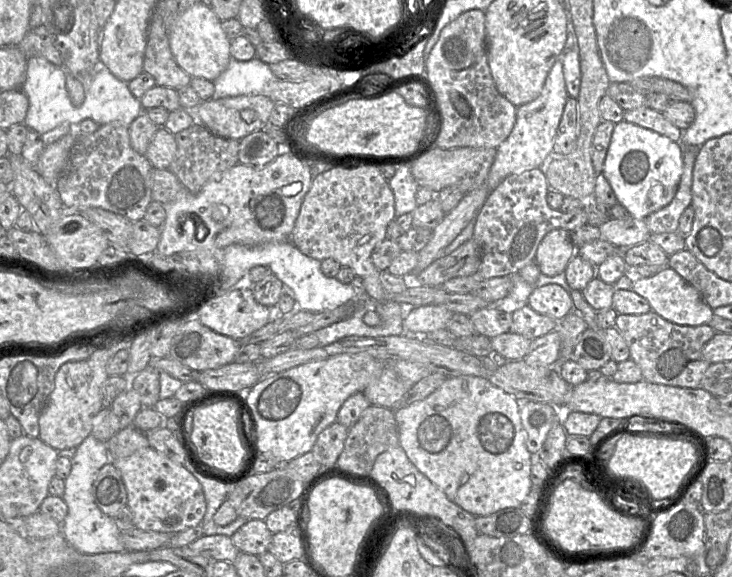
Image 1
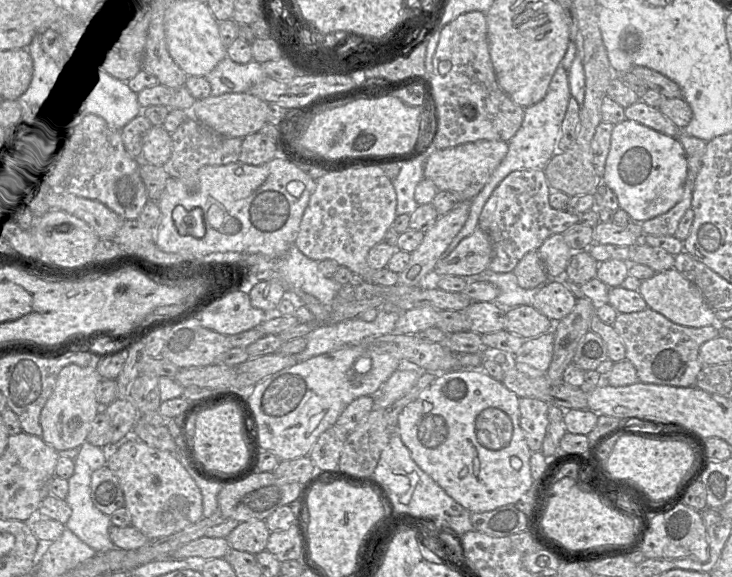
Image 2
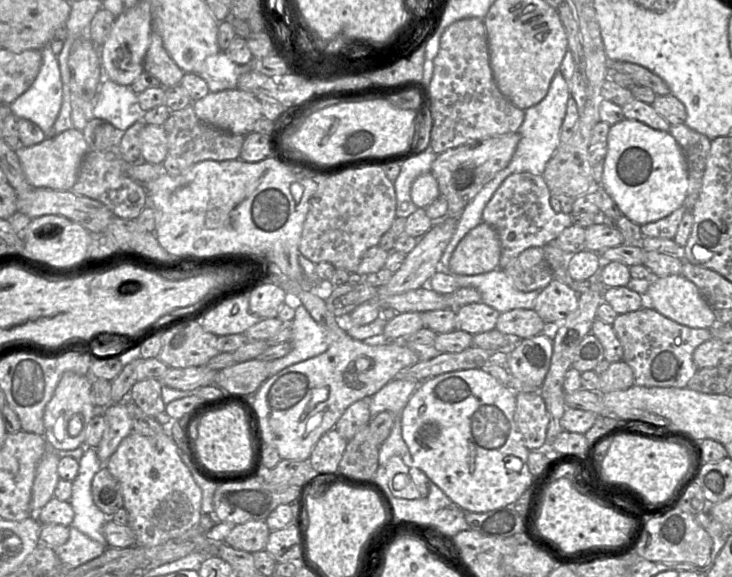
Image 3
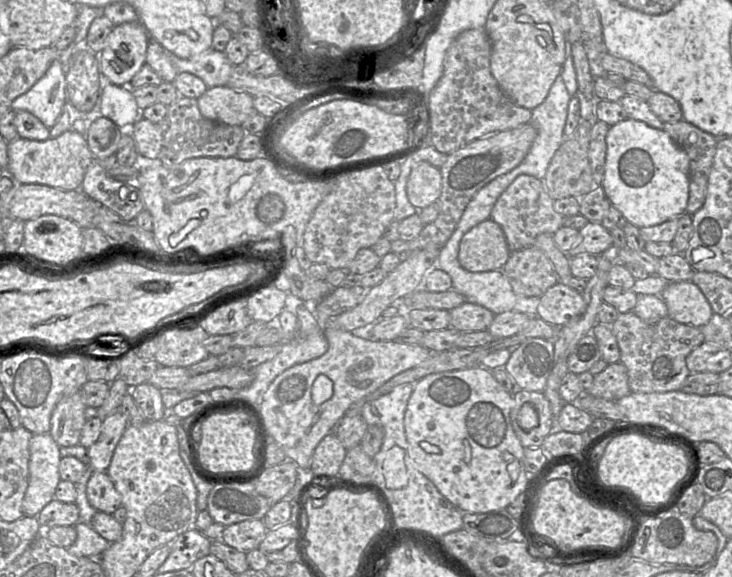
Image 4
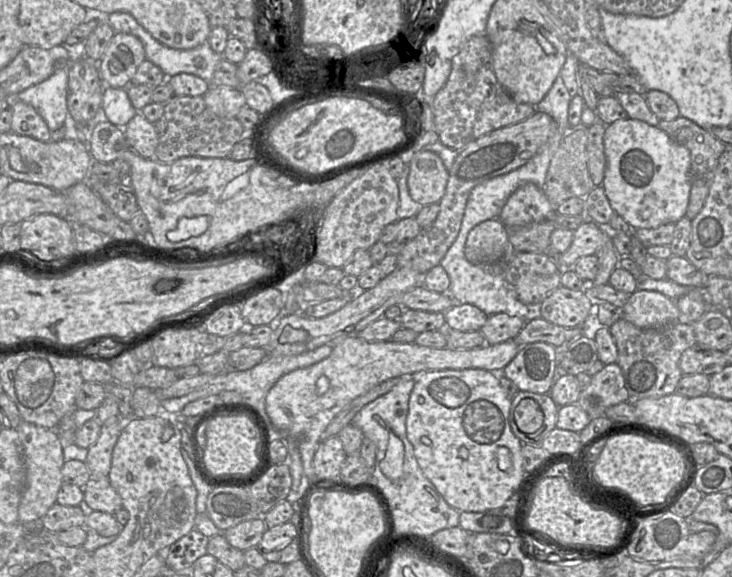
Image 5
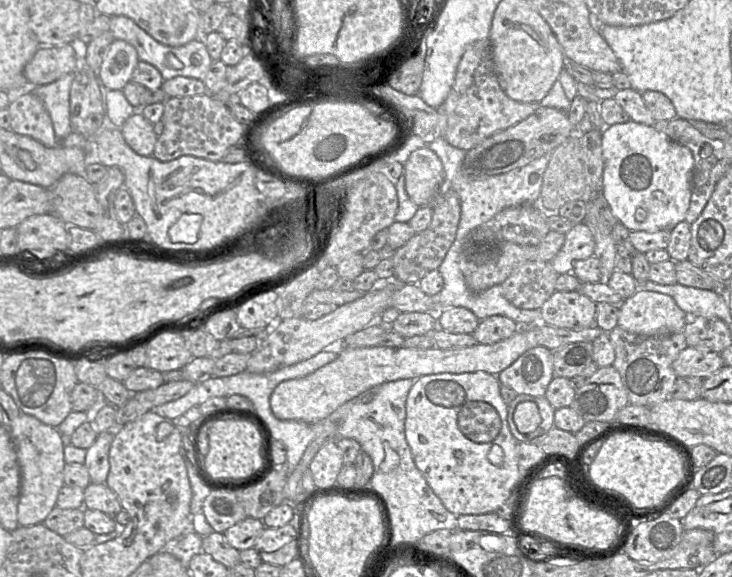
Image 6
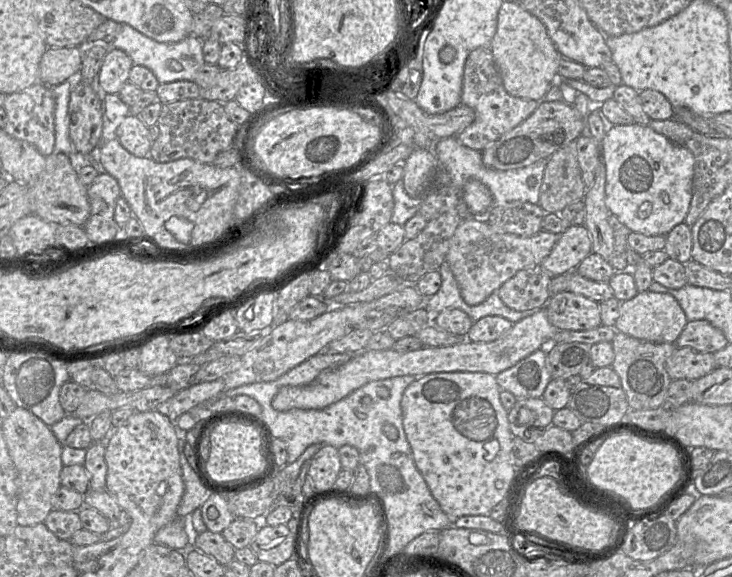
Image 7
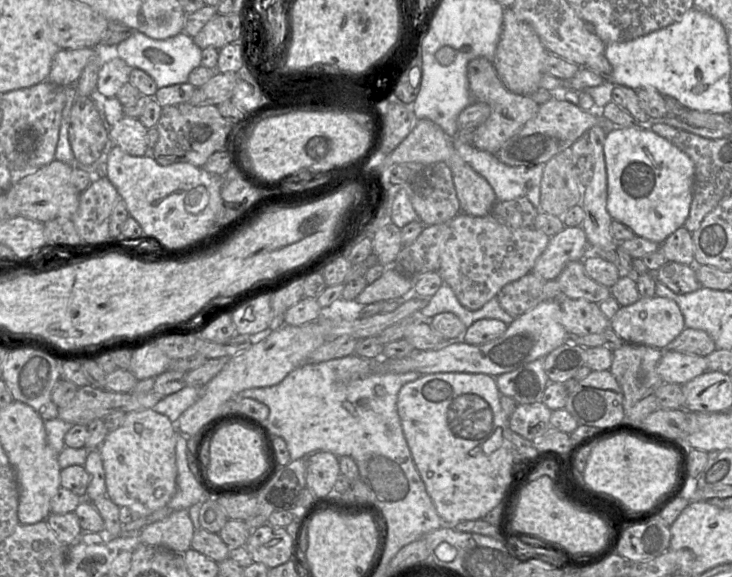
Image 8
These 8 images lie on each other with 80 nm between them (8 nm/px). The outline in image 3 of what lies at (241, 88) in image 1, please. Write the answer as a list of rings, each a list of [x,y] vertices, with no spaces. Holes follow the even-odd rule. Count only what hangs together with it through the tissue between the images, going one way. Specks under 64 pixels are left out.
[[[225,51],[209,56],[199,70],[210,92],[236,89],[239,77],[250,70],[249,65],[239,65],[226,55]]]

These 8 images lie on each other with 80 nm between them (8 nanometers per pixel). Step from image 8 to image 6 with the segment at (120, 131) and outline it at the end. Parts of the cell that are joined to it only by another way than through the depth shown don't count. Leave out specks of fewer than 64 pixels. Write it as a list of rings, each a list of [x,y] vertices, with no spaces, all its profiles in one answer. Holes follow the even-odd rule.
[[[136,110],[120,128],[126,143],[141,156],[152,156],[158,136],[154,124]]]

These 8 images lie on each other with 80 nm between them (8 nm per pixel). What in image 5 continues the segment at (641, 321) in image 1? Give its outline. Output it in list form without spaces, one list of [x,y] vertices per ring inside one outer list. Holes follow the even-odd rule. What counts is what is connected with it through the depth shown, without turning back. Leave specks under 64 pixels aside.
[[[624,318],[617,320],[610,328],[615,341],[617,365],[622,371],[629,401],[635,403],[644,398],[659,398],[675,392],[683,374],[679,368],[682,353],[696,345],[692,324],[679,320],[652,328],[639,328]]]

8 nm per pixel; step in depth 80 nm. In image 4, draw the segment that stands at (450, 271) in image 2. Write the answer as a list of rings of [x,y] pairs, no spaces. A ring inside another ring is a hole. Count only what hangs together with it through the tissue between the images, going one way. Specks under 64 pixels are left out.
[[[487,219],[471,228],[460,241],[458,261],[470,272],[502,270],[510,255],[502,228]]]

